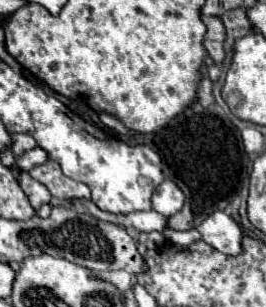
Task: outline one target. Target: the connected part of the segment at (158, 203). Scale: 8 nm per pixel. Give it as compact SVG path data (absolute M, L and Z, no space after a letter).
M165 180L153 192L153 210L161 212L165 216L177 214L183 208L183 202L185 202L185 196L183 196L181 188L173 180Z

